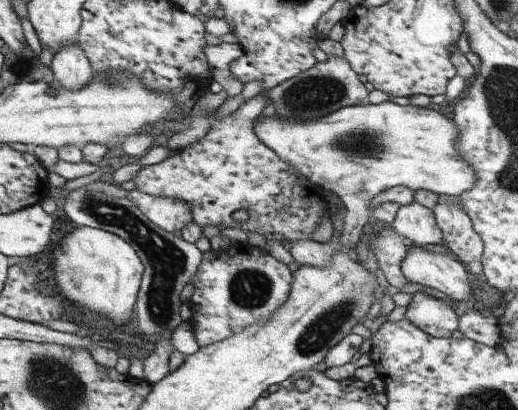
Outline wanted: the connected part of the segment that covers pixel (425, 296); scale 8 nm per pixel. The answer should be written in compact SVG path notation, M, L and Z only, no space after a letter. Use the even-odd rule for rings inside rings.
M417 291L407 305L405 319L432 337L448 338L459 330L459 317L454 307L453 300L443 301L427 292Z

